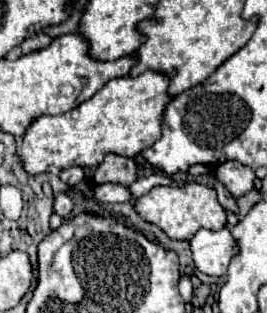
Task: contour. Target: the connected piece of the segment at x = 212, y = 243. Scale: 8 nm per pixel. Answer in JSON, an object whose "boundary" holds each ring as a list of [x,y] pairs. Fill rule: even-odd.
{"boundary":[[[228,227],[220,231],[200,229],[192,237],[190,245],[196,267],[206,275],[216,275],[216,277],[226,275],[228,263],[238,253],[238,243]]]}

